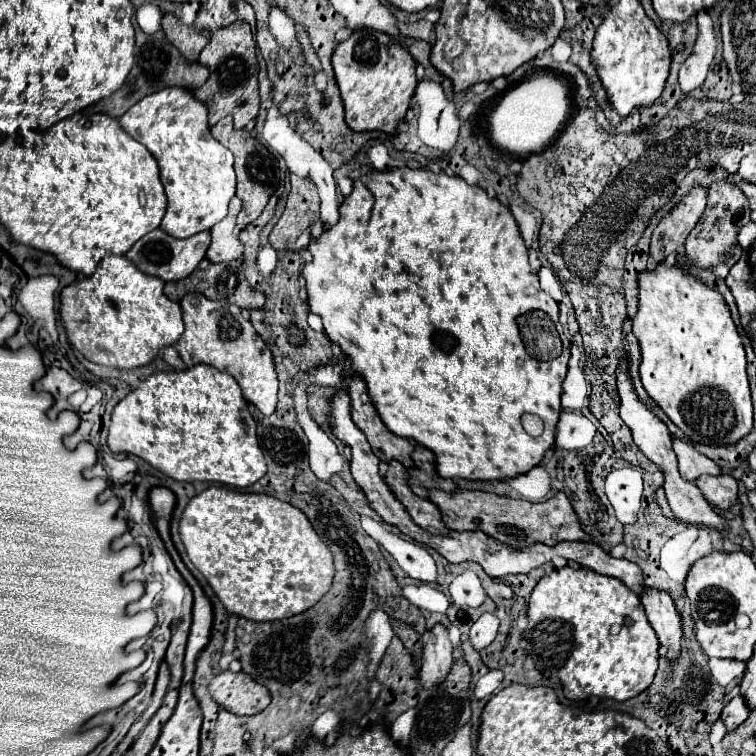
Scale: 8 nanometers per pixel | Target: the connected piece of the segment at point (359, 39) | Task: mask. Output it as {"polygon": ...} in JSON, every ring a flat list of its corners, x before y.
{"polygon":[[355,30,347,40,337,44,333,52,333,70,341,90,347,126,355,132,381,130,395,134,417,88,415,60,409,50,385,32]]}

